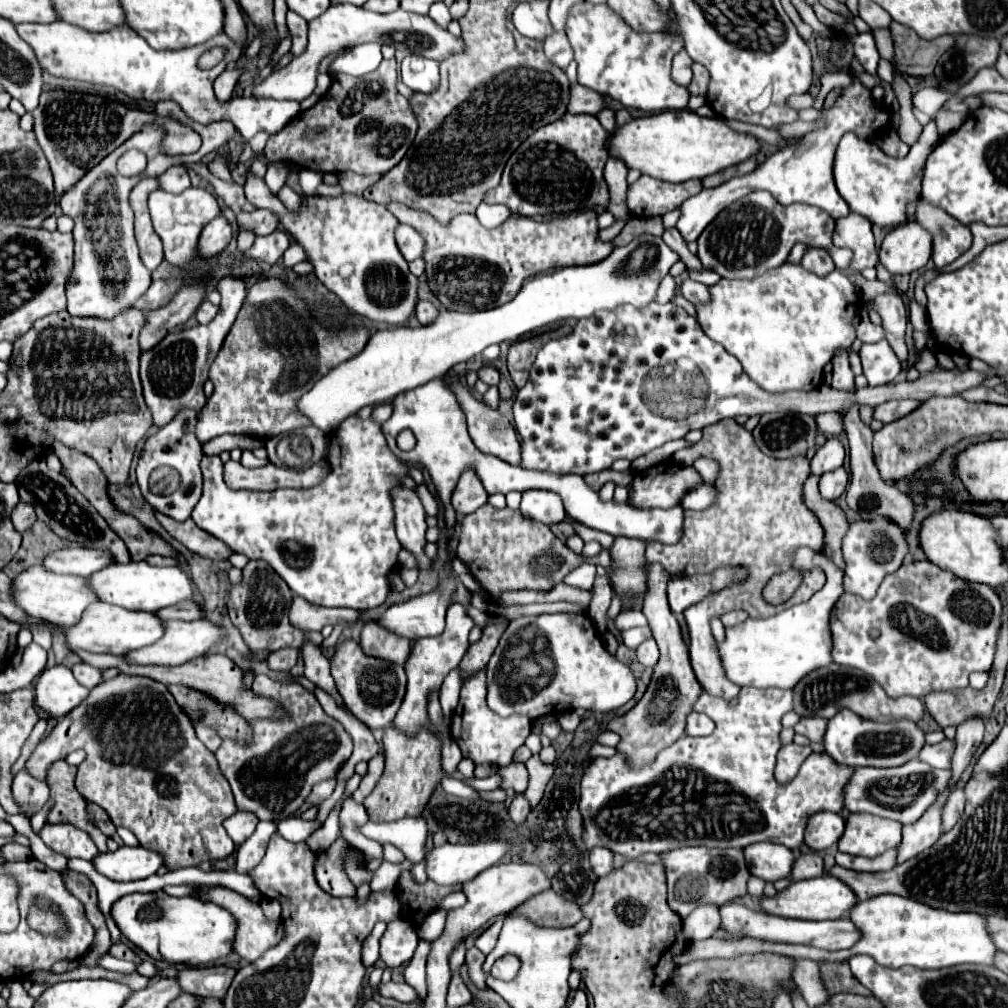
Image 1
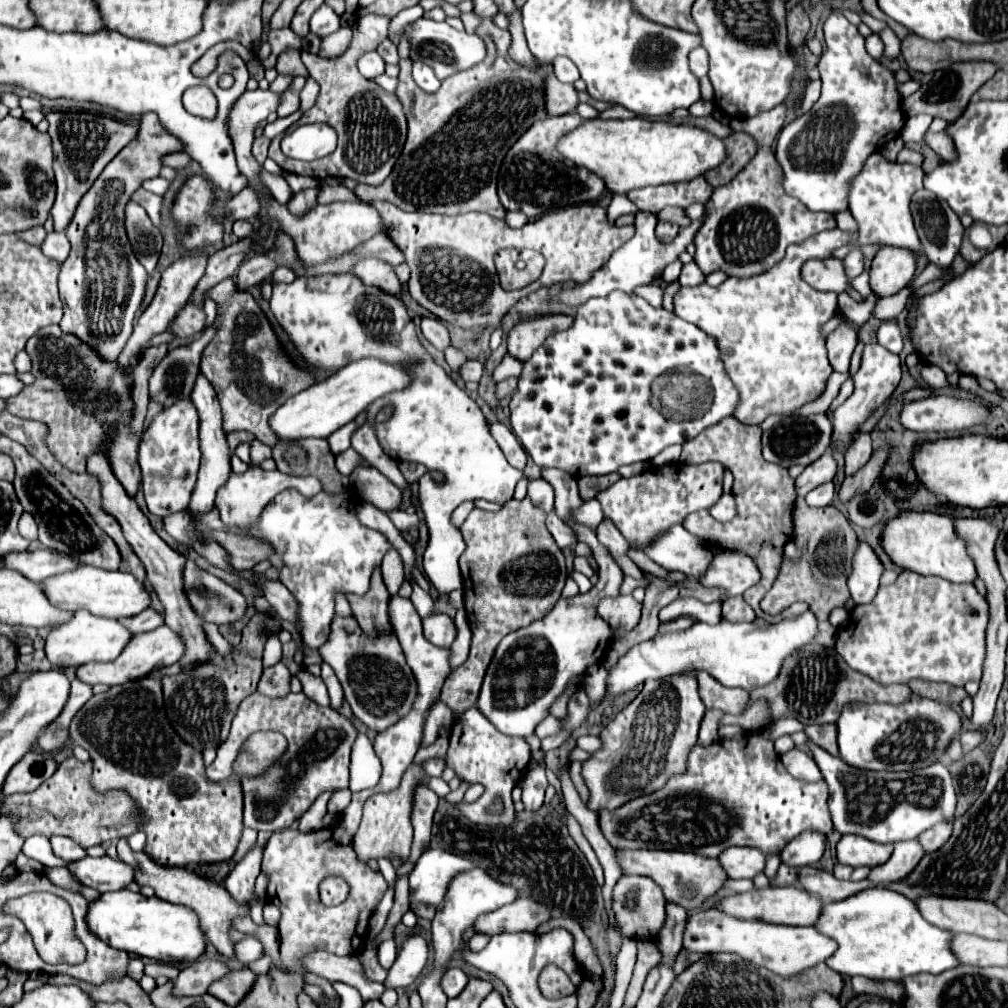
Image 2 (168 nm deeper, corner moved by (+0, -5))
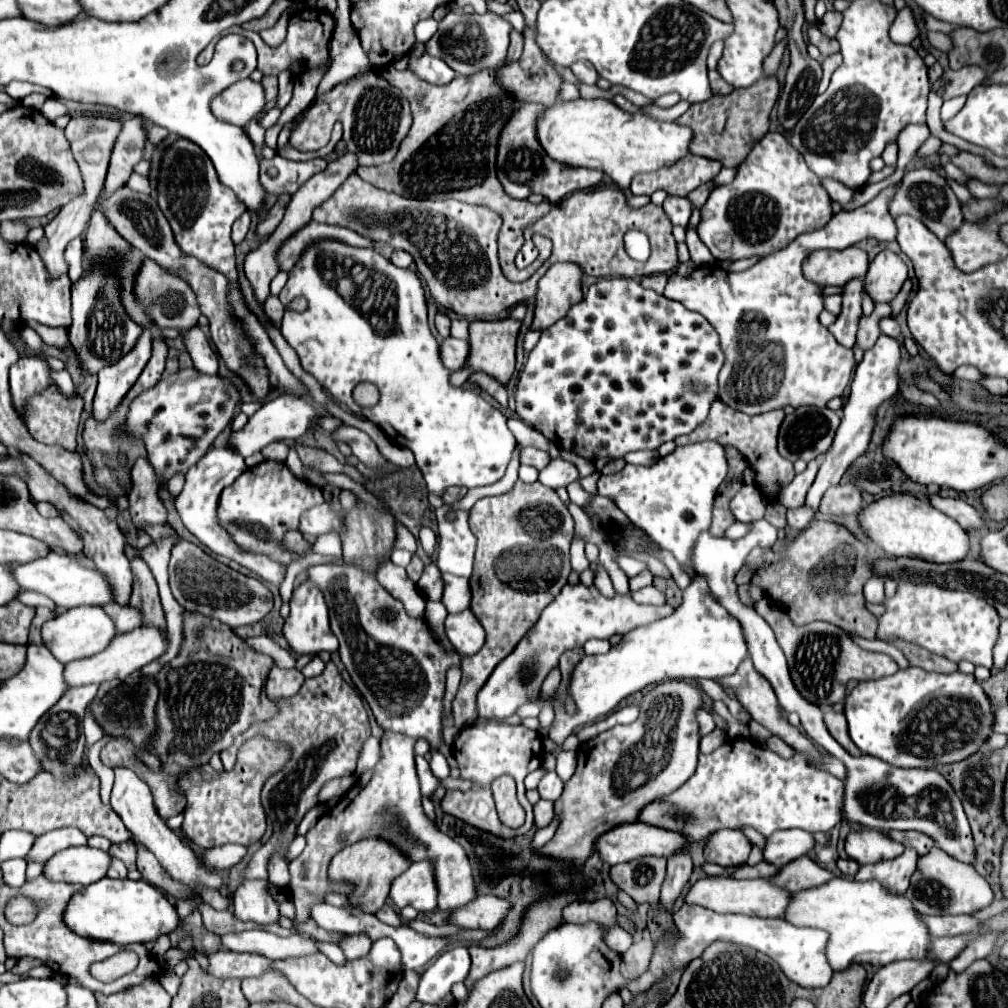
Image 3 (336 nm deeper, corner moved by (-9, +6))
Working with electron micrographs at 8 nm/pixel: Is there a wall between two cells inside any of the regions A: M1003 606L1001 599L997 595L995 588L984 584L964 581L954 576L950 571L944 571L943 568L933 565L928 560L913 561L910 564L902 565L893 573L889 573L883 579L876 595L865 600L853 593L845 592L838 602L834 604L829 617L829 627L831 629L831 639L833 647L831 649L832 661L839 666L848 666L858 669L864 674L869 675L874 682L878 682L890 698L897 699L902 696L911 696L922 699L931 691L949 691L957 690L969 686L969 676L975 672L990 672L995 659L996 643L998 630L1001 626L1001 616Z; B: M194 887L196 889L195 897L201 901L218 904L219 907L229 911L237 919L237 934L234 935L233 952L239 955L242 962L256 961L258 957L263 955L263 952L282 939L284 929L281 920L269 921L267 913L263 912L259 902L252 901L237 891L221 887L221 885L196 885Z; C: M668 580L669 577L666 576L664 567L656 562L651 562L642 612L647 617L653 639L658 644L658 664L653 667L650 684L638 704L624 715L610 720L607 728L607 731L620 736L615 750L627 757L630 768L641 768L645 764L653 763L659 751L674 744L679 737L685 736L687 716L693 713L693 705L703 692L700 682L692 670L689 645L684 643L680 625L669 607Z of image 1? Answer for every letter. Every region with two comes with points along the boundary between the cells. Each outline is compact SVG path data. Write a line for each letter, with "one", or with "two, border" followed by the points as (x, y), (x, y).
A: one
B: one
C: one

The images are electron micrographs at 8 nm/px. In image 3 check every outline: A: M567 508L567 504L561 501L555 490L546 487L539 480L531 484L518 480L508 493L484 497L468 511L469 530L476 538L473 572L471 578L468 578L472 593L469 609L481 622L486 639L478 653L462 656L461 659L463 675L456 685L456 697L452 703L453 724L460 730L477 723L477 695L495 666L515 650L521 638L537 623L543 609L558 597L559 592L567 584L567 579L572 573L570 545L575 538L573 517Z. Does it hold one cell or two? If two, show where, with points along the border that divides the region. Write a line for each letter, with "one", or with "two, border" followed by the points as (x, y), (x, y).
A: one

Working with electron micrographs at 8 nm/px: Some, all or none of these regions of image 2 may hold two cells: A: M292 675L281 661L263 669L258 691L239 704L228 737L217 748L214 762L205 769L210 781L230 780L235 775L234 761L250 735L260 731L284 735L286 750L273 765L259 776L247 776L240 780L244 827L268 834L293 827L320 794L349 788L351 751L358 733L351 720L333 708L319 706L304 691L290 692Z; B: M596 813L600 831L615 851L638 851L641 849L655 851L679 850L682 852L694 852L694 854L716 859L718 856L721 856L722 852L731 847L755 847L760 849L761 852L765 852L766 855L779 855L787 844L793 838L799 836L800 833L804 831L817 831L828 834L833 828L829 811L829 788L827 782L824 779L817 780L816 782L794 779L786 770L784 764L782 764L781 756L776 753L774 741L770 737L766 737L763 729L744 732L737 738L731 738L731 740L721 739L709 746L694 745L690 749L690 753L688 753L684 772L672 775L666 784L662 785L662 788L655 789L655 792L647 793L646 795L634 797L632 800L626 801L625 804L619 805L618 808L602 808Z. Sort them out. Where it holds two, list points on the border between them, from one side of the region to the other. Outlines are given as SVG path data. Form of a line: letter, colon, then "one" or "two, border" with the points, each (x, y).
A: two, border (258, 691), (273, 697), (286, 695), (290, 692)
B: one

